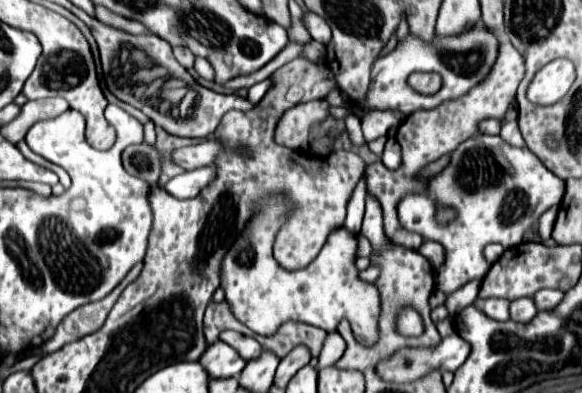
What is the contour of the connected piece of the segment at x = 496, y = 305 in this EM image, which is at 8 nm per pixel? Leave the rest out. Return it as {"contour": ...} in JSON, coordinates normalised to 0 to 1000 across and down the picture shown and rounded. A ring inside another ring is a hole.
{"contour":[[[847,756],[844,761],[816,761],[813,776],[844,812],[854,812],[854,817],[875,812],[875,766],[871,761],[847,761]]]}

